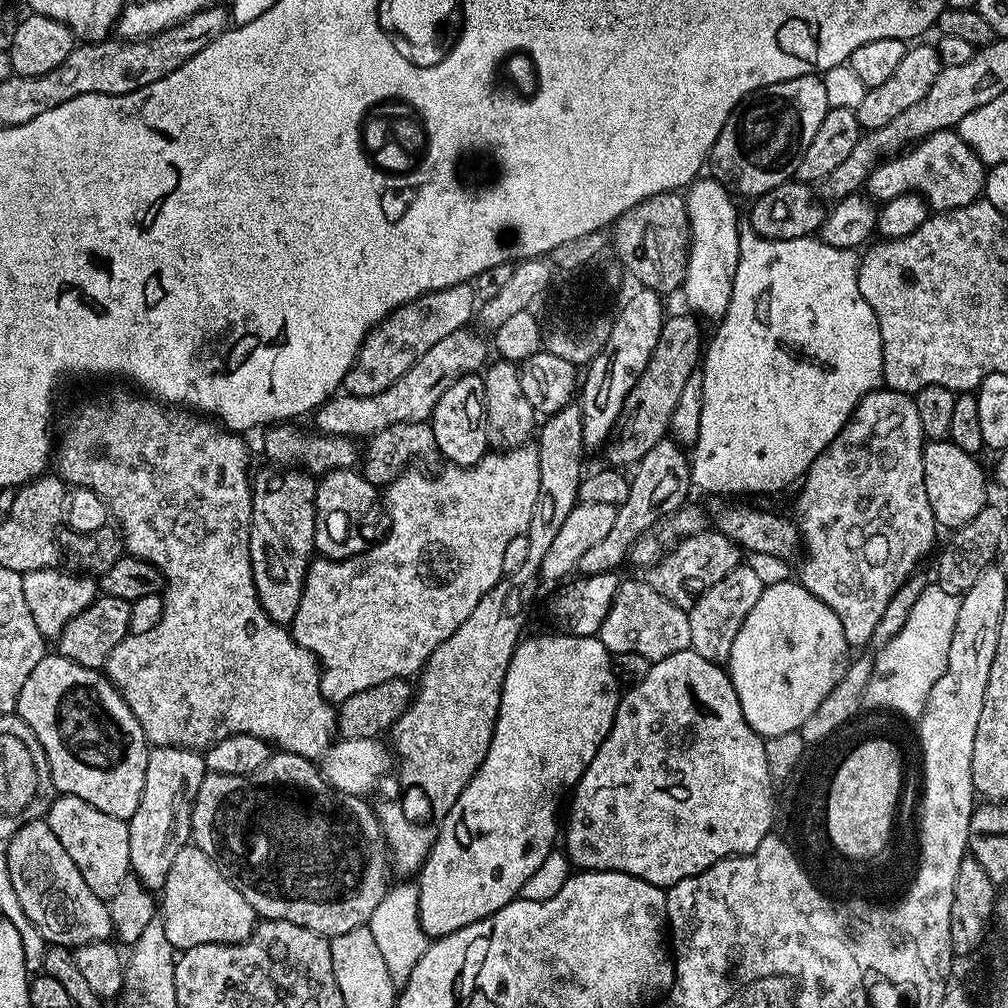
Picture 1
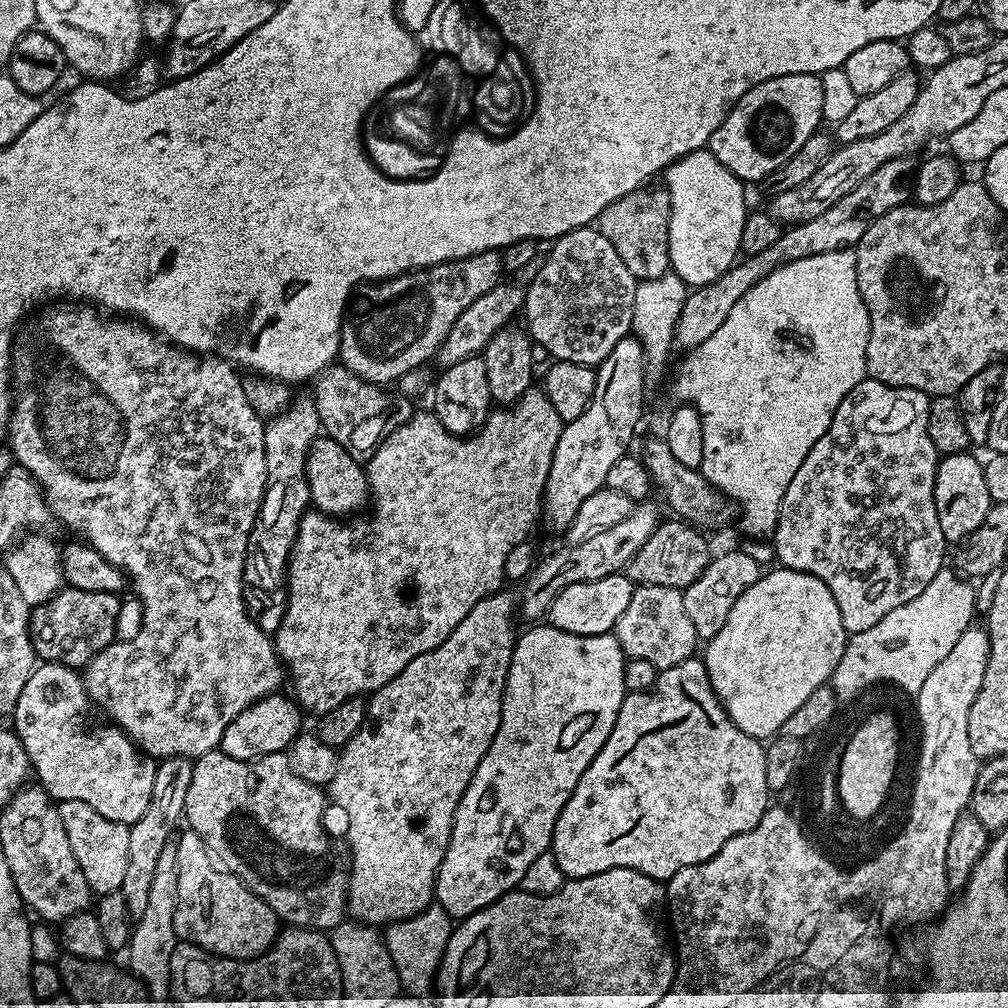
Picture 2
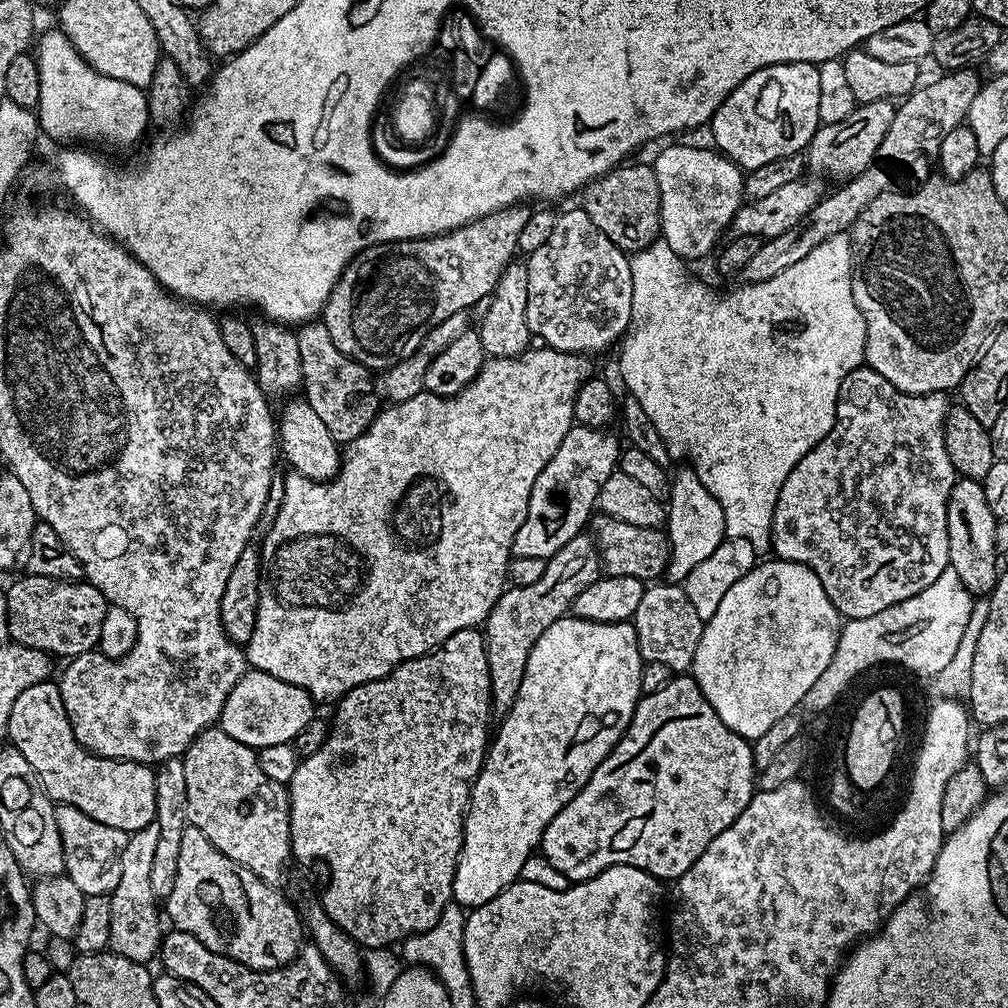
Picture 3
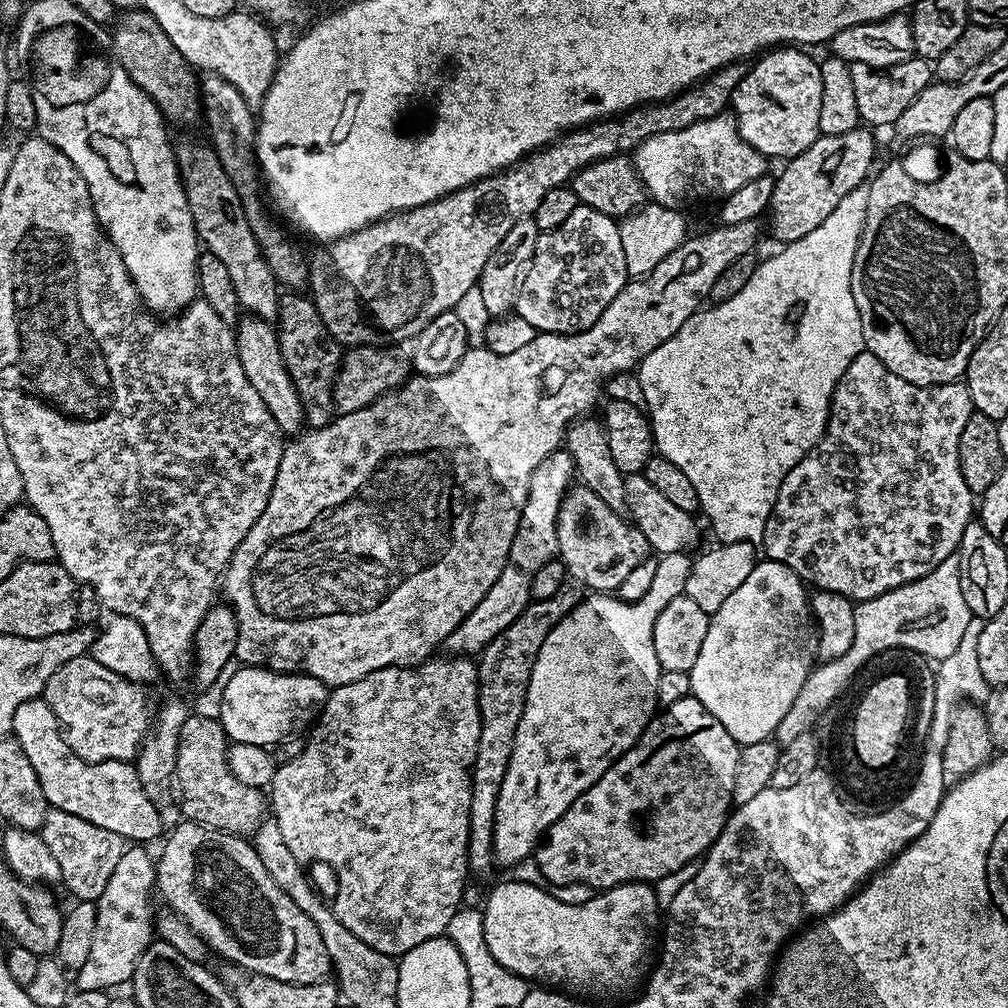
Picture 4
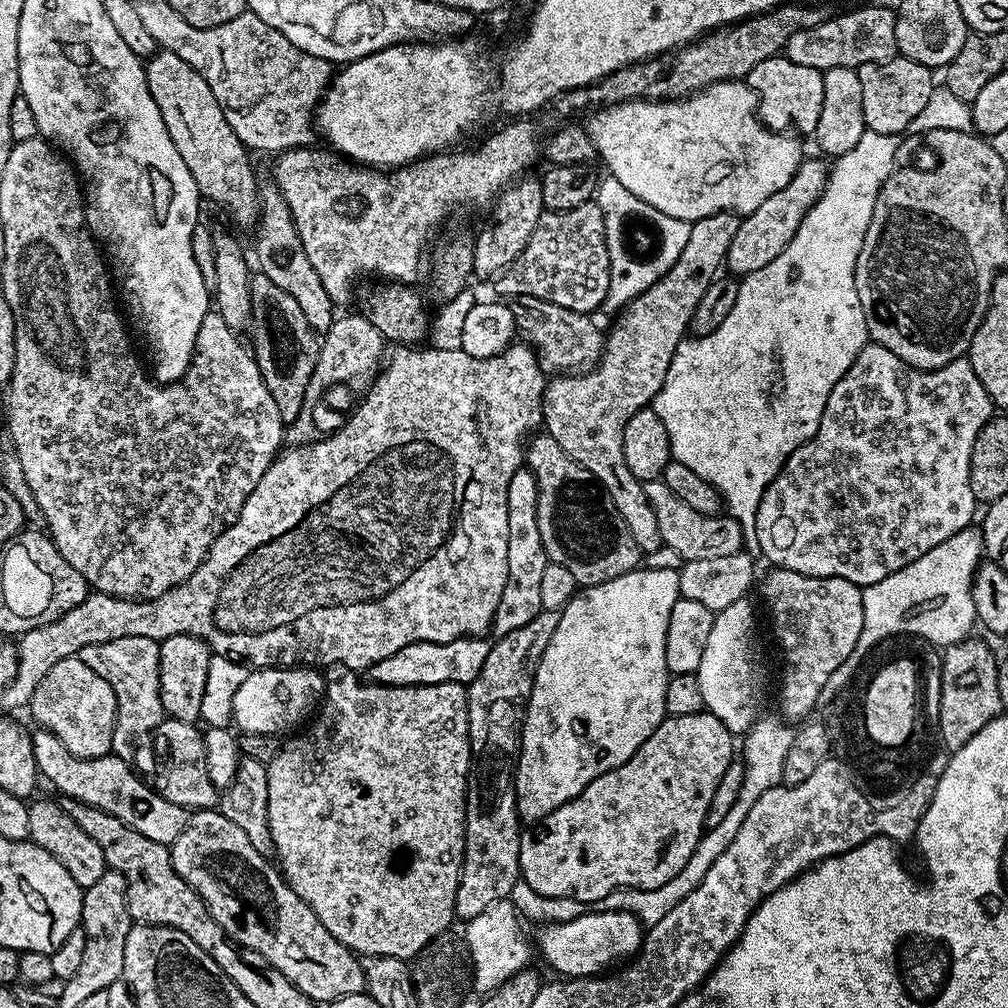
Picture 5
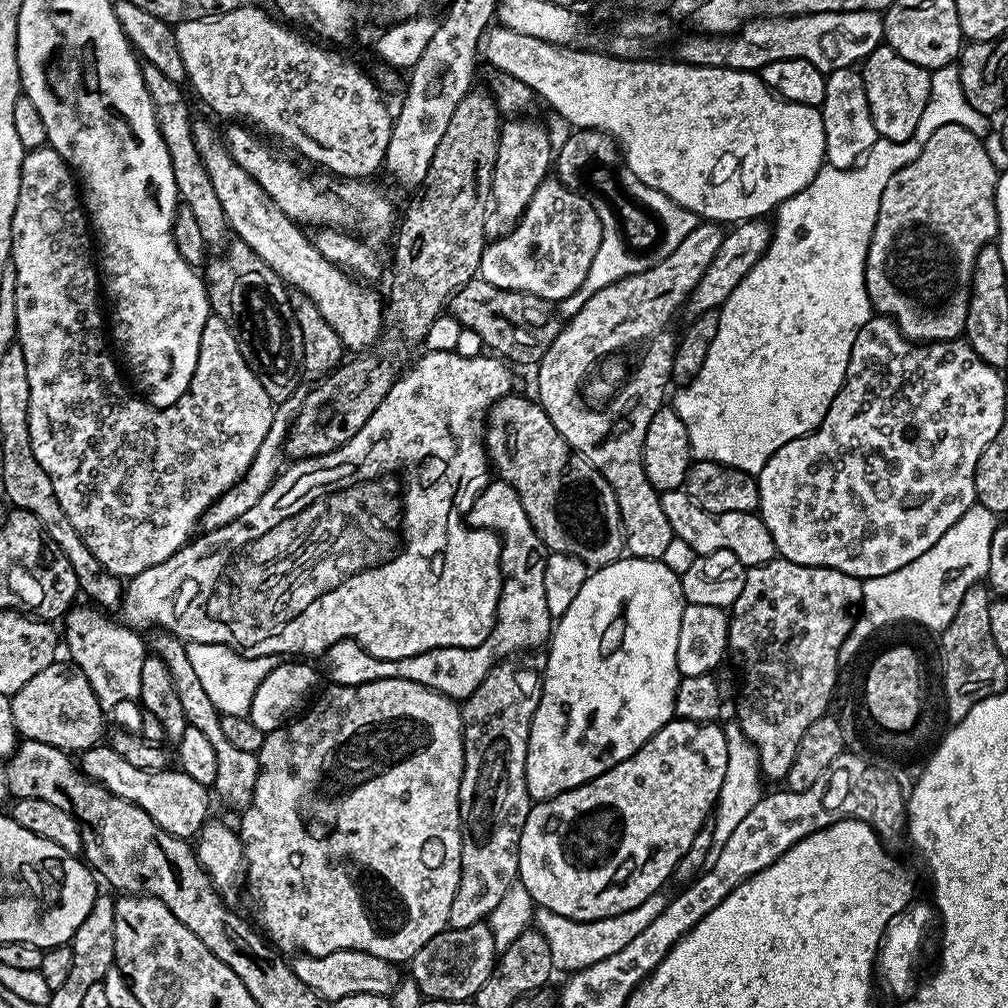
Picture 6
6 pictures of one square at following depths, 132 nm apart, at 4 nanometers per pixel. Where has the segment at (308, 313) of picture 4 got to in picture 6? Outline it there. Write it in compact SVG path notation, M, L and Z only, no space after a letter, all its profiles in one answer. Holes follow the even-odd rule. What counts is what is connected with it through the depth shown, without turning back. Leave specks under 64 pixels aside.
M233 239L219 253L217 260L209 259L202 272L202 279L208 289L208 306L211 315L222 318L226 326L230 326L230 334L234 334L234 342L252 373L262 382L262 390L270 394L273 405L279 405L290 398L298 388L296 379L302 376L302 332L298 330L298 322L294 322L292 307L288 301L289 289L280 275L274 274L266 262L246 242Z

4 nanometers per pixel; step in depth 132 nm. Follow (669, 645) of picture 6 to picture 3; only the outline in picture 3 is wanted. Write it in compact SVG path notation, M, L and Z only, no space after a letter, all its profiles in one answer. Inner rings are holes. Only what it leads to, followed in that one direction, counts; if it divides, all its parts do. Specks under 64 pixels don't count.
M683 466L671 477L672 492L666 501L666 535L670 548L667 579L672 582L682 582L726 539L726 518L722 514L722 506L718 506L718 498L702 486L698 474L691 466ZM573 614L562 617L538 642L534 642L534 650L530 650L530 662L526 662L526 674L522 674L522 686L518 686L518 698L514 706L499 721L500 729L495 729L491 737L488 750L484 754L484 764L480 773L472 784L472 797L468 800L468 811L464 813L464 841L460 847L460 857L454 870L454 886L452 887L452 900L464 910L471 910L493 900L503 888L515 884L522 862L530 858L540 848L540 840L544 836L546 826L550 826L552 819L567 806L586 786L590 774L598 770L598 766L614 750L614 746L622 738L624 731L630 726L636 703L642 695L642 670L646 661L640 656L638 650L638 634L635 623L624 621L588 621Z

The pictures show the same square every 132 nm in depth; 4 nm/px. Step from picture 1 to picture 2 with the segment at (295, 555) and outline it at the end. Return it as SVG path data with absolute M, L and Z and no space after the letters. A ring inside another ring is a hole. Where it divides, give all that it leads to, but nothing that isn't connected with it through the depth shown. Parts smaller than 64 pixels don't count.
M309 379L287 380L281 383L278 389L279 400L282 400L268 414L261 417L262 442L266 450L266 474L267 486L264 488L264 496L257 509L256 517L253 520L249 542L247 544L246 562L244 566L244 600L246 612L264 632L274 630L283 611L282 595L282 569L285 563L287 551L294 542L295 527L298 516L305 503L311 500L309 487L306 485L306 477L303 475L303 457L305 444L315 435L315 431L321 428L317 410L314 409L314 398L312 397L312 384Z

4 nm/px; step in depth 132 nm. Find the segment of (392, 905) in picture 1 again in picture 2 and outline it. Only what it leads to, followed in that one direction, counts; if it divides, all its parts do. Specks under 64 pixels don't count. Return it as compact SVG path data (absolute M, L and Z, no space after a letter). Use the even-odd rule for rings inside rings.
M431 903L424 912L387 925L383 939L397 972L401 987L409 995L425 995L435 981L454 924L448 912L438 903Z

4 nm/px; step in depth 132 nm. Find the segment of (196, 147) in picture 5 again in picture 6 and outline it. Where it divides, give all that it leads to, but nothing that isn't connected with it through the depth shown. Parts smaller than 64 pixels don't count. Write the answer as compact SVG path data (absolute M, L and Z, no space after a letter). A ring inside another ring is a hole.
M200 119L195 121L194 131L194 146L198 146L206 174L212 176L210 183L218 193L235 239L246 242L246 246L250 246L254 254L258 254L262 262L274 270L274 274L280 275L289 289L306 294L310 302L322 310L322 318L326 318L326 322L334 328L334 334L338 334L345 346L349 349L360 348L356 350L371 349L381 339L382 325L386 320L386 308L383 303L380 305L379 294L372 293L368 289L371 287L318 254L315 243L300 233L303 232L301 225L293 222L289 216L284 216L282 210L278 210L275 202L262 190L262 186L258 186L258 182L254 182L254 178L250 178L250 174L246 174L246 170L234 162L234 158L230 158L219 131L215 132L206 121Z

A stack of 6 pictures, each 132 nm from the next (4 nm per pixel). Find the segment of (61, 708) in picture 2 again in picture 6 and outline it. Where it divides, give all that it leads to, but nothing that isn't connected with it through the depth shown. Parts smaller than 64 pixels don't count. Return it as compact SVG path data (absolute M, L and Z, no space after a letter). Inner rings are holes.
M109 746L85 748L79 753L78 767L85 776L118 794L118 798L126 798L126 802L134 802L134 806L146 810L146 814L150 814L166 834L174 834L180 840L191 841L210 819L209 789L202 782L194 782L194 778L185 772L138 769Z

